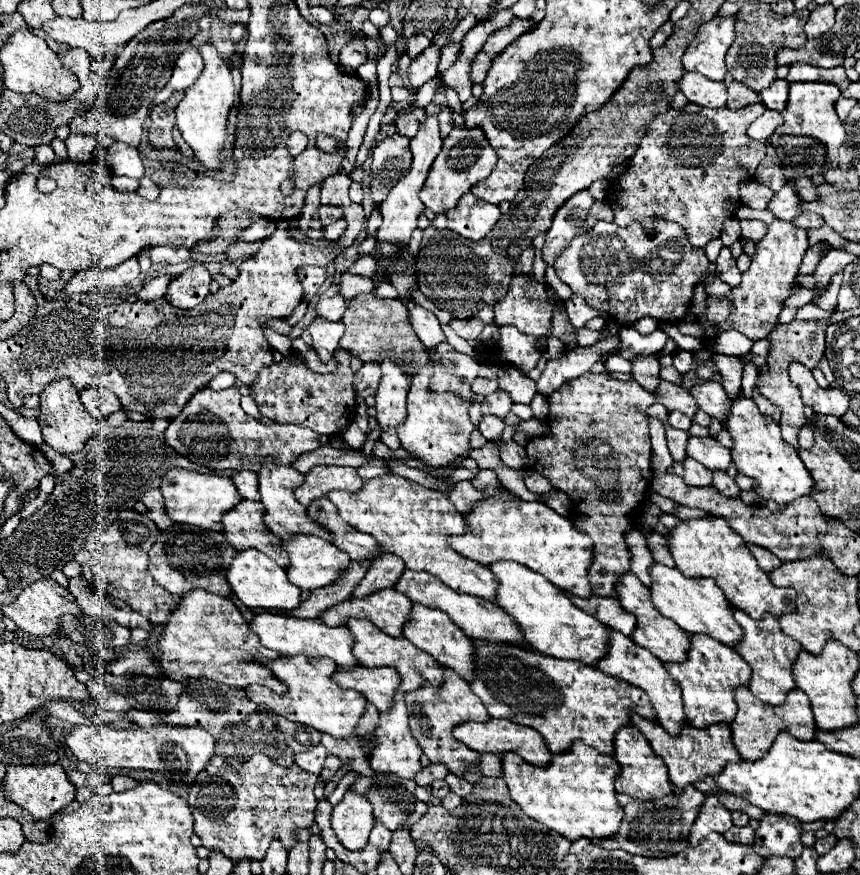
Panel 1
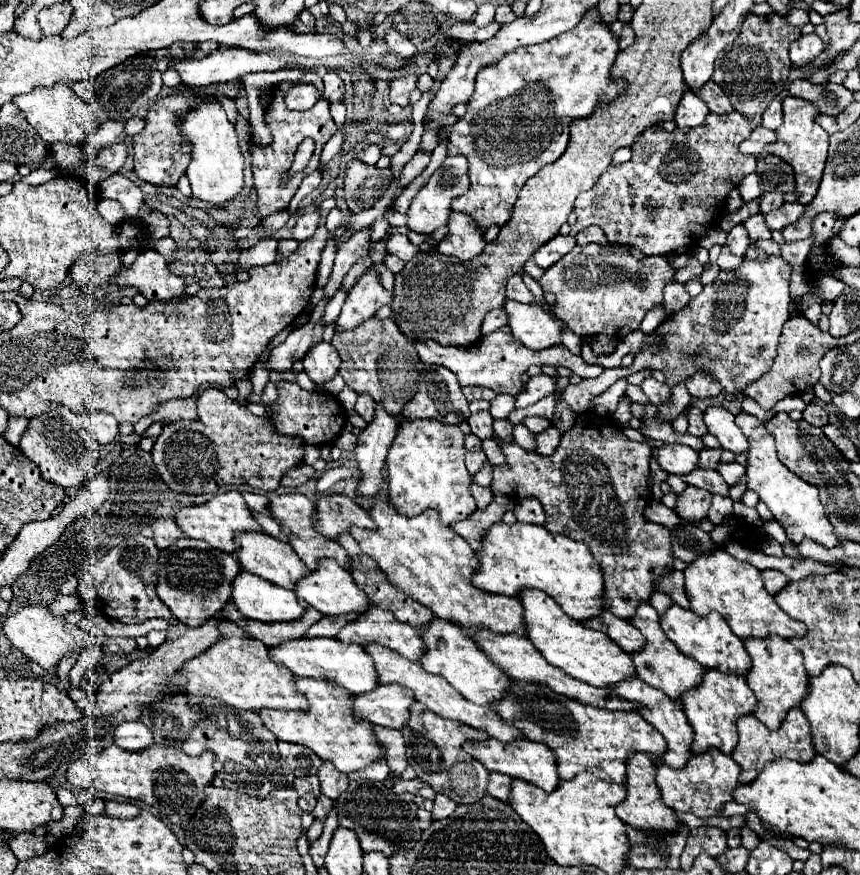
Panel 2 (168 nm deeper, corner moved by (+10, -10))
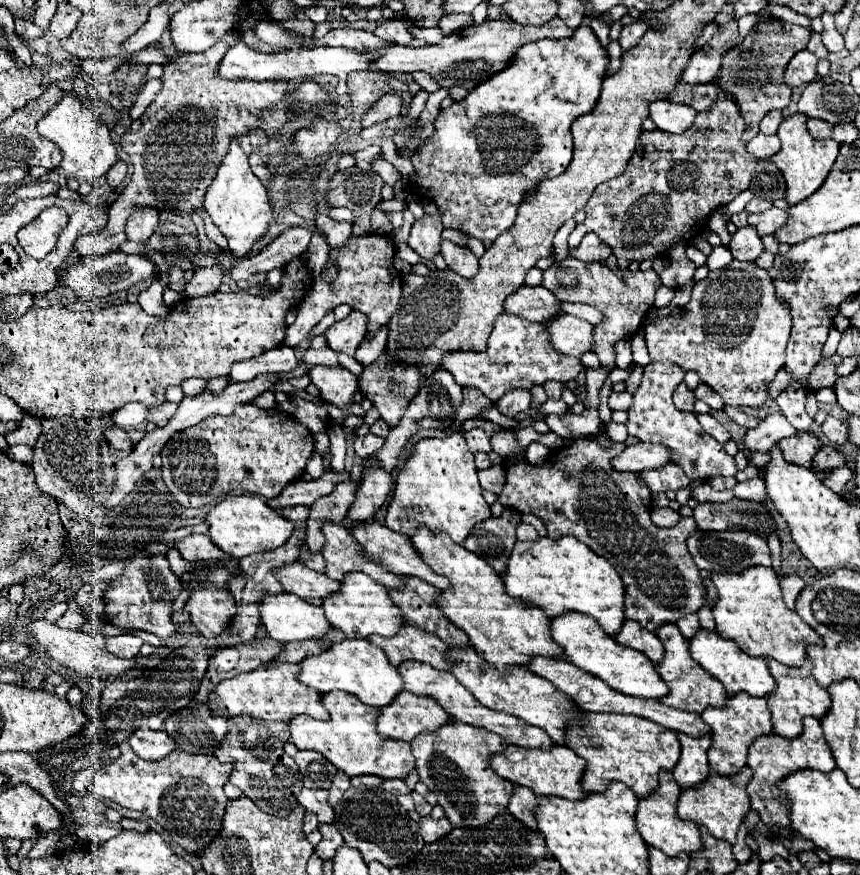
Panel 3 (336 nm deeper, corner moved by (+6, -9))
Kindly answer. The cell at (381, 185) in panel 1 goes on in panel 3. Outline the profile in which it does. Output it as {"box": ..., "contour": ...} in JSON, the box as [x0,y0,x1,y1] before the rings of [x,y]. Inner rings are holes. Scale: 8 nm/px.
{"box":[326,171,384,233],"contour":[[[336,171],[328,185],[326,203],[330,207],[346,207],[354,213],[354,233],[370,231],[370,213],[380,201],[384,181],[378,175],[364,175],[354,171]]]}

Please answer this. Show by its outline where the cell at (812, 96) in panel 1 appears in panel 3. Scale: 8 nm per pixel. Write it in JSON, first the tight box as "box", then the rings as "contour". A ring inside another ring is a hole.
{"box":[772,113,840,205],"contour":[[[796,113],[796,115],[784,119],[778,129],[778,137],[782,141],[782,149],[776,155],[772,155],[772,159],[786,181],[784,199],[788,201],[788,205],[796,205],[796,203],[808,199],[818,187],[822,187],[824,179],[828,177],[828,173],[838,157],[840,145],[834,139],[824,139],[824,141],[812,139],[806,131],[806,115],[802,115],[802,113]]]}

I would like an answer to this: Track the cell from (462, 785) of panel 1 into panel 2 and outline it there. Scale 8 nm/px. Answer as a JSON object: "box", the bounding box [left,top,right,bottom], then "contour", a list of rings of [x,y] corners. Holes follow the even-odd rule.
{"box":[432,794,456,820],"contour":[[[436,794],[434,798],[434,810],[432,810],[432,818],[440,820],[440,818],[448,818],[456,808],[456,802],[446,798],[444,794]]]}

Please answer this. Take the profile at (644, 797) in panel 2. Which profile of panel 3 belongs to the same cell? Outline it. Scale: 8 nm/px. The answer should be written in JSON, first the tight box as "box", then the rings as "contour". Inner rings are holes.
{"box":[636,771,702,857],"contour":[[[662,771],[660,773],[660,787],[658,791],[648,797],[648,799],[640,799],[638,805],[638,815],[636,815],[636,825],[638,825],[638,833],[642,835],[642,839],[650,845],[656,847],[660,851],[664,851],[666,855],[676,857],[678,853],[696,853],[702,849],[702,837],[700,837],[700,829],[698,825],[694,825],[692,821],[682,821],[676,813],[676,805],[678,805],[678,797],[680,797],[680,787],[674,781],[670,771]]]}

